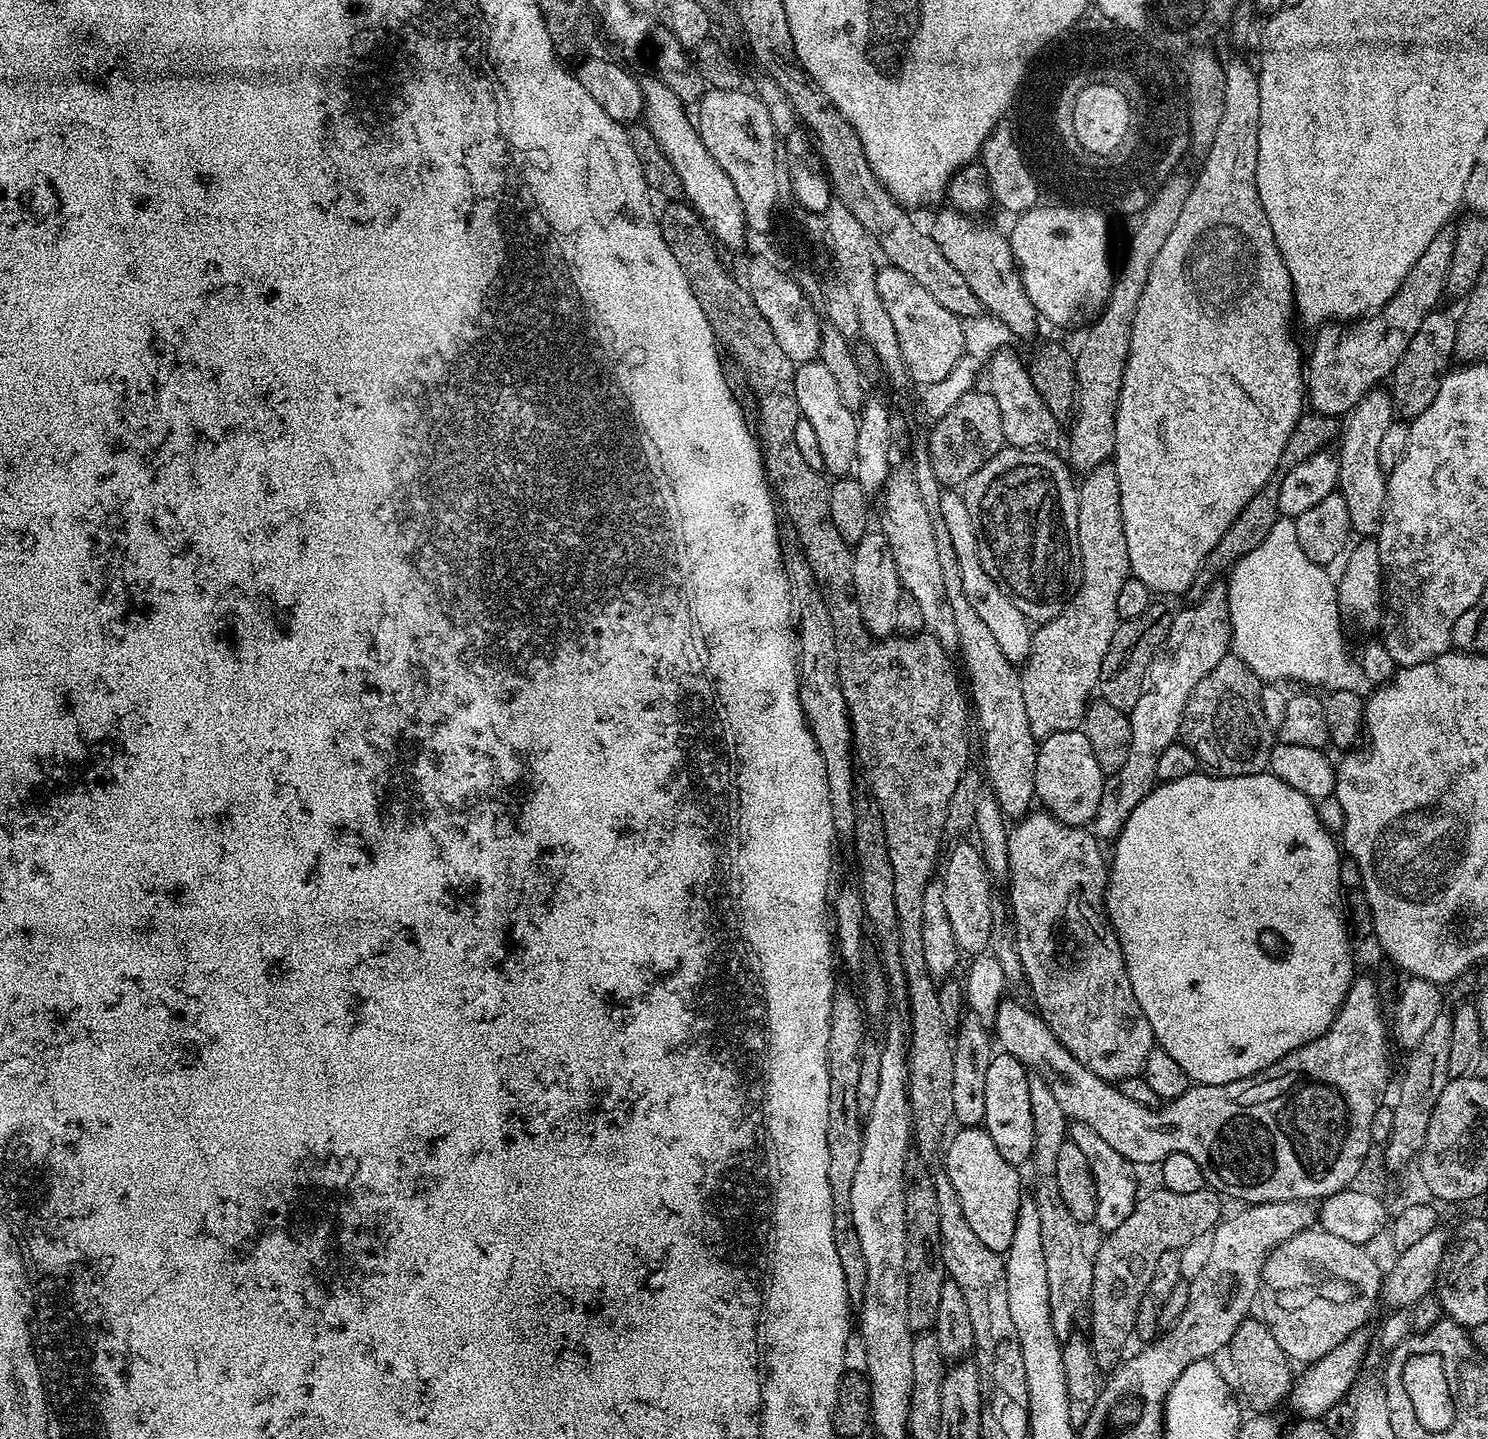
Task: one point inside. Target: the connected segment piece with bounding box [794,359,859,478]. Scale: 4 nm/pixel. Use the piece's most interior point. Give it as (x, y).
(835, 425)

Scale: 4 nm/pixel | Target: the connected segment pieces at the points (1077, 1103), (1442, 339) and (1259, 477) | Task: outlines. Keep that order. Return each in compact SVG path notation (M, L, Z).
M1364 974L1357 975L1356 979L1352 981L1350 990L1344 999L1344 1004L1338 1010L1338 1014L1334 1018L1332 1025L1326 1030L1326 1034L1322 1034L1318 1038L1314 1038L1314 1042L1286 1054L1281 1060L1274 1062L1270 1067L1262 1069L1253 1076L1247 1076L1234 1082L1226 1082L1225 1084L1196 1084L1195 1086L1189 1086L1178 1099L1167 1101L1163 1106L1160 1106L1164 1108L1147 1108L1142 1101L1135 1100L1134 1097L1127 1096L1124 1092L1119 1092L1116 1089L1119 1087L1115 1083L1103 1080L1098 1074L1094 1074L1089 1068L1082 1066L1067 1052L1062 1046L1062 1042L1058 1042L1058 1038L1049 1030L1043 1018L1033 1011L1029 1005L1028 1008L1024 1004L1019 1004L1016 1000L1010 1000L1010 998L1004 998L1000 1001L997 1006L996 1016L990 1020L990 1028L994 1033L995 1043L1003 1051L1019 1058L1024 1063L1025 1068L1035 1070L1048 1081L1054 1098L1058 1098L1058 1106L1062 1106L1064 1115L1068 1117L1069 1121L1090 1126L1090 1130L1094 1130L1107 1144L1114 1146L1114 1150L1118 1150L1118 1154L1122 1154L1122 1158L1129 1160L1133 1166L1141 1166L1140 1164L1156 1166L1159 1165L1160 1161L1167 1158L1171 1152L1185 1152L1190 1154L1190 1158L1194 1158L1194 1162L1198 1162L1198 1166L1202 1166L1205 1185L1209 1189L1215 1190L1221 1197L1233 1196L1236 1200L1244 1200L1240 1202L1248 1206L1269 1204L1270 1202L1290 1202L1291 1200L1322 1202L1327 1196L1338 1194L1342 1189L1349 1187L1355 1181L1352 1179L1359 1174L1360 1167L1363 1166L1364 1159L1368 1156L1368 1151L1373 1151L1374 1145L1370 1138L1370 1122L1374 1118L1374 1110L1380 1108L1382 1103L1380 1095L1383 1094L1384 1087L1388 1084L1390 1028L1389 1025L1388 1028L1384 1025L1384 1016L1380 1013L1380 992L1376 989L1375 982L1370 977L1364 976Z
M1434 310L1418 326L1418 334L1410 338L1410 346L1406 346L1406 354L1402 354L1402 362L1392 372L1390 377L1390 395L1393 405L1407 418L1415 418L1434 402L1434 394L1438 394L1440 383L1444 375L1449 372L1450 365L1454 360L1456 350L1456 326L1458 323L1457 313L1440 312Z
M1225 68L1224 73L1226 76L1232 76L1232 94L1228 98L1228 108L1224 107L1222 110L1222 116L1228 116L1228 120L1224 120L1224 124L1219 124L1218 135L1214 137L1214 146L1208 155L1203 157L1201 164L1204 165L1201 166L1200 173L1195 173L1190 198L1186 198L1186 206L1182 206L1178 223L1174 226L1174 230L1170 230L1166 242L1162 242L1162 250L1158 250L1154 266L1150 266L1150 278L1146 282L1146 290L1142 290L1142 298L1134 314L1134 326L1130 334L1130 354L1126 358L1126 370L1122 374L1122 390L1116 411L1114 463L1118 474L1118 490L1122 498L1122 522L1126 530L1128 567L1131 575L1142 581L1154 594L1184 592L1188 587L1191 589L1195 585L1196 573L1207 561L1214 546L1222 542L1234 518L1238 518L1238 514L1246 506L1246 502L1254 498L1254 494L1267 489L1268 479L1278 472L1282 446L1286 446L1294 426L1300 421L1306 408L1306 380L1302 375L1302 358L1300 362L1300 348L1292 337L1294 297L1290 270L1286 270L1286 262L1282 262L1278 242L1274 242L1274 230L1270 230L1270 222L1266 218L1266 210L1262 210L1256 185L1258 166L1256 95L1260 93L1260 84L1252 84L1253 76L1248 76L1248 72L1240 72L1240 68L1232 68L1232 72Z

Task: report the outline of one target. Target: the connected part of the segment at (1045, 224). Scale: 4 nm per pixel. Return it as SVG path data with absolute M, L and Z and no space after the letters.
M1029 210L1015 217L1016 225L1010 231L1012 256L1020 270L1020 277L1034 302L1037 313L1052 324L1068 324L1083 308L1099 309L1108 299L1114 283L1114 264L1108 261L1110 242L1104 238L1104 223L1100 216L1088 216L1088 212L1055 213Z

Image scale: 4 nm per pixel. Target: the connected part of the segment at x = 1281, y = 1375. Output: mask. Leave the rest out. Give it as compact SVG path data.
M1249 1318L1239 1324L1229 1344L1228 1355L1230 1354L1234 1362L1239 1393L1241 1390L1255 1413L1268 1414L1279 1404L1283 1394L1285 1397L1291 1393L1294 1371L1292 1372L1290 1368L1291 1361L1270 1334L1269 1328L1263 1324L1263 1321L1255 1319Z

